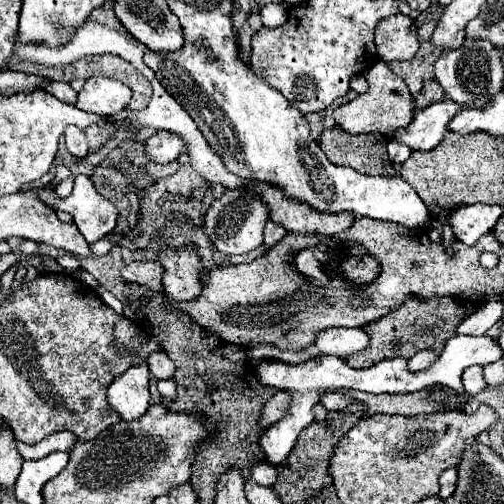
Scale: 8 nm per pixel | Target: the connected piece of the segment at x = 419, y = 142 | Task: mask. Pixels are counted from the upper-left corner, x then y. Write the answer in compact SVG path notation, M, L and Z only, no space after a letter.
M451 100L433 104L417 112L413 116L413 122L397 130L391 140L405 144L411 150L431 150L441 142L443 134L449 130L449 122L457 114L457 110L461 110L461 106Z

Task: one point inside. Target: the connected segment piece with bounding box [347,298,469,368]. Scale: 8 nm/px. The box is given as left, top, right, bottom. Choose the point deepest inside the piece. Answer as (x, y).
(418, 326)

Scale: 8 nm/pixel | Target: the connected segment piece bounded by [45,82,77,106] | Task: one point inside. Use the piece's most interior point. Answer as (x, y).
(63, 91)

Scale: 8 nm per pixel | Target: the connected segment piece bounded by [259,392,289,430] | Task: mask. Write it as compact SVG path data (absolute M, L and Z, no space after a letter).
M277 392L273 398L269 398L269 402L265 402L263 410L261 410L261 430L267 430L271 424L275 424L287 410L287 402L289 402L289 394L285 392Z

